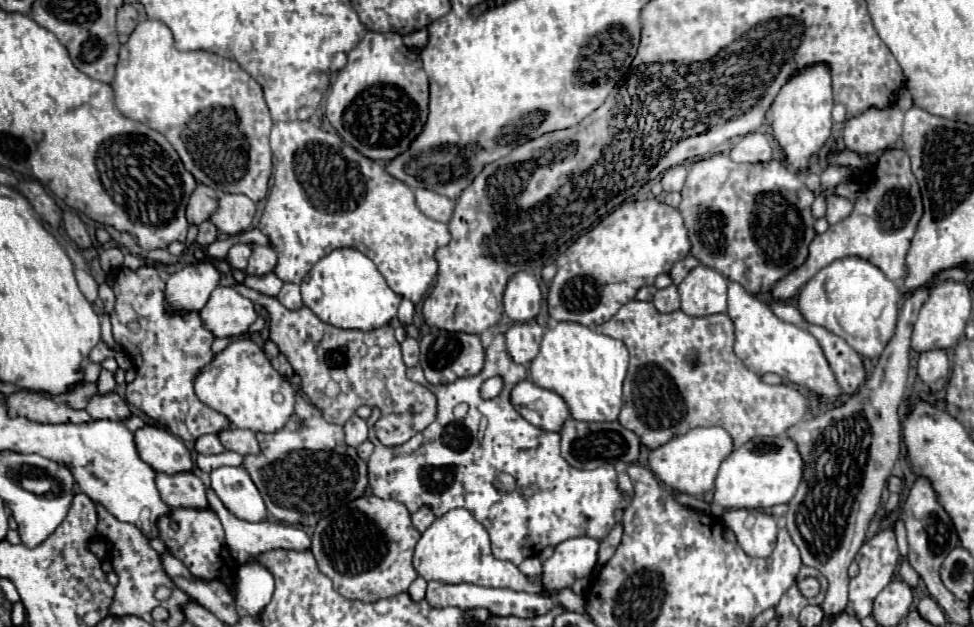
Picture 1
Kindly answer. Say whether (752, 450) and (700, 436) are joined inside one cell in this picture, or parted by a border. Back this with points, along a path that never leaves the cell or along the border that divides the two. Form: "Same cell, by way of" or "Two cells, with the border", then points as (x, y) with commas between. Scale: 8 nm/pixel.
Two cells, with the border (712, 493), (715, 486), (715, 477), (719, 472), (720, 464), (727, 458), (727, 455), (729, 455), (731, 451), (734, 451), (734, 448)

